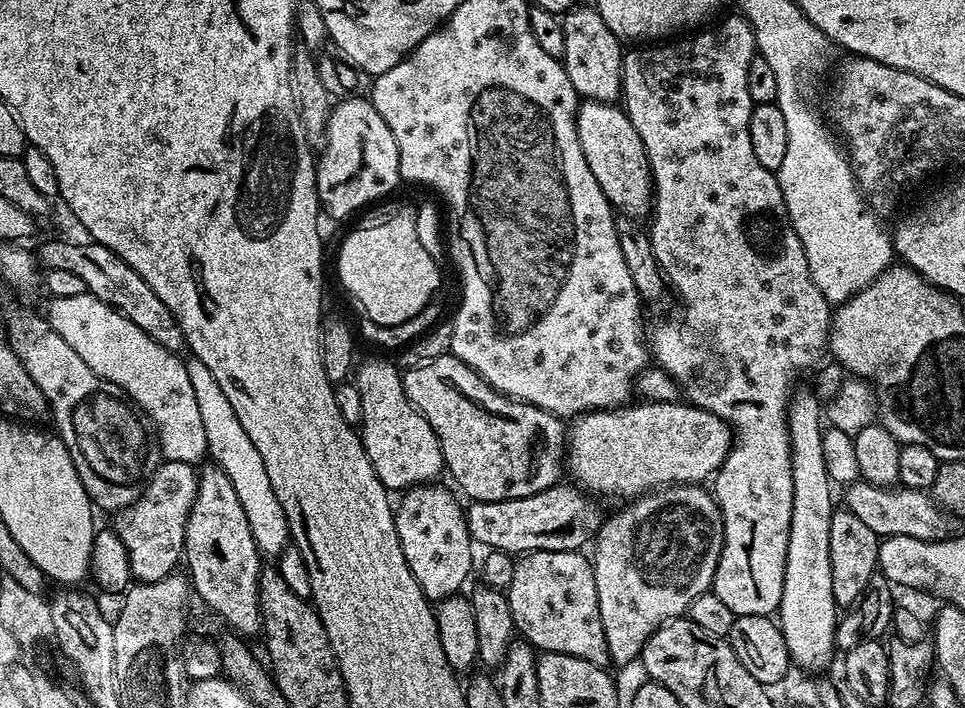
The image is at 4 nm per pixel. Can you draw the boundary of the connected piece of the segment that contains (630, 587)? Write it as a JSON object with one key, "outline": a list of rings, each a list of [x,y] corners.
{"outline":[[[677,484],[659,490],[649,491],[640,497],[640,544],[620,544],[620,513],[613,511],[601,523],[594,537],[596,553],[591,553],[592,573],[598,586],[598,608],[602,618],[602,630],[606,634],[606,646],[611,663],[628,664],[639,661],[644,643],[661,624],[683,617],[694,603],[694,590],[706,586],[692,582],[692,560],[698,552],[706,552],[708,562],[720,560],[716,550],[724,545],[724,519],[716,505],[716,497],[704,486]]]}

